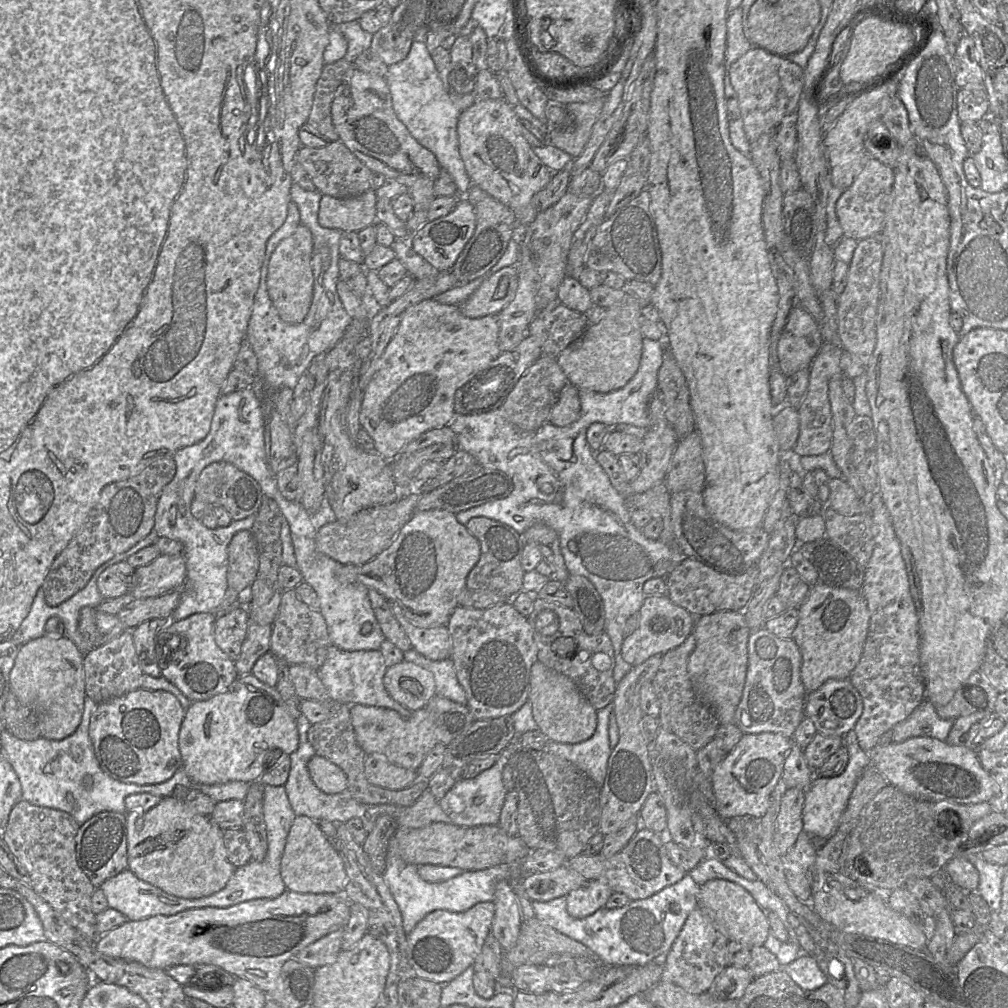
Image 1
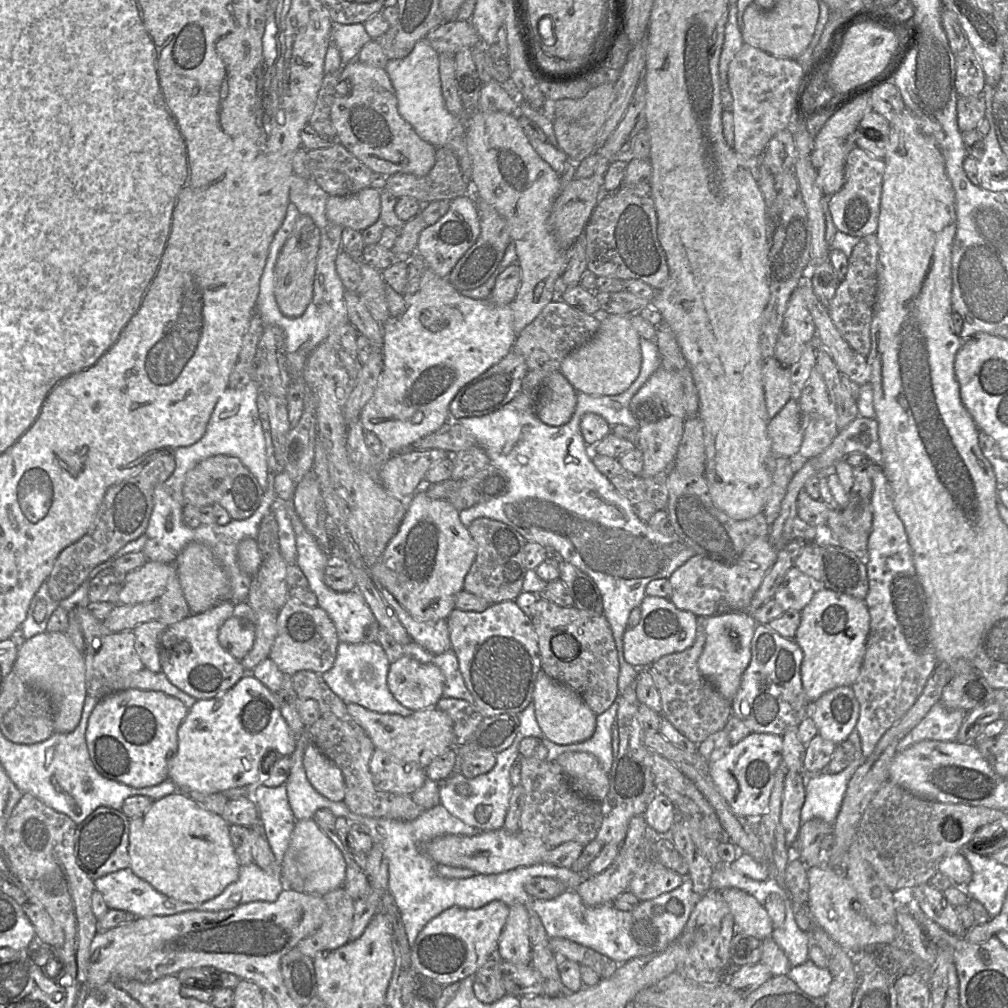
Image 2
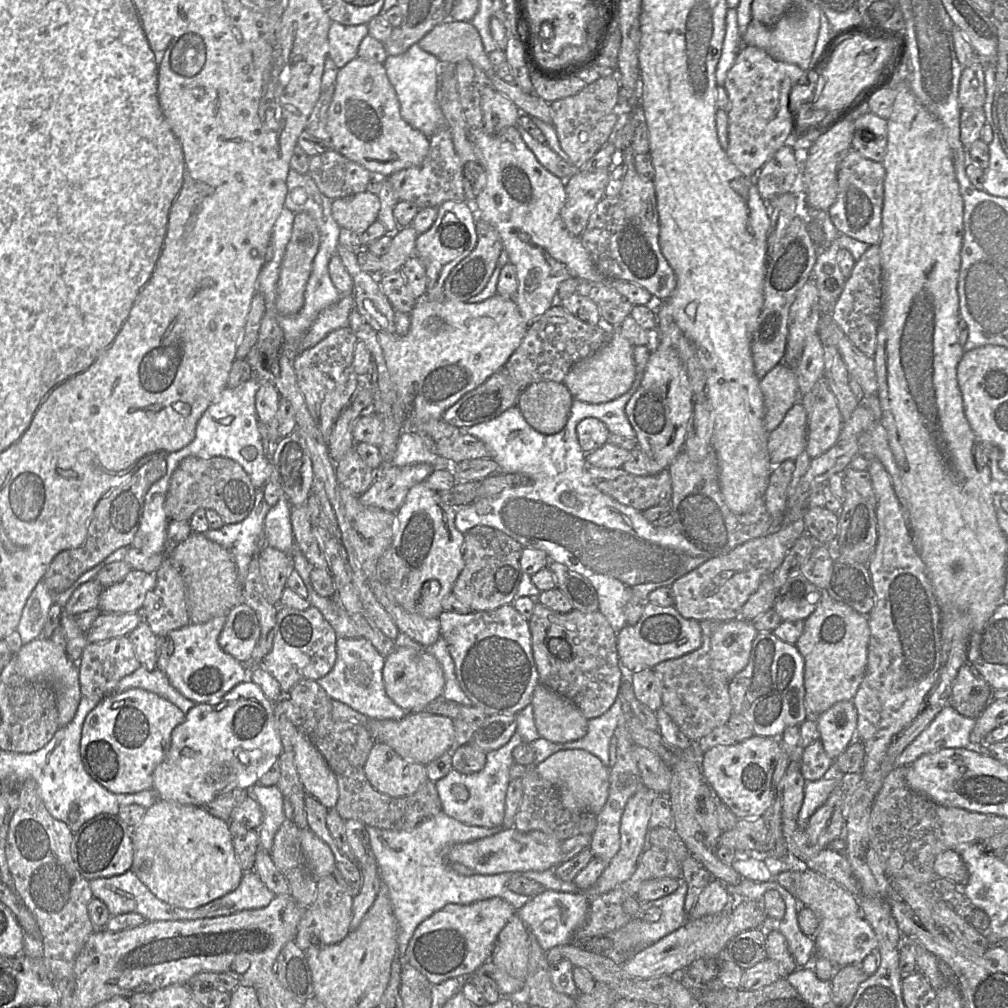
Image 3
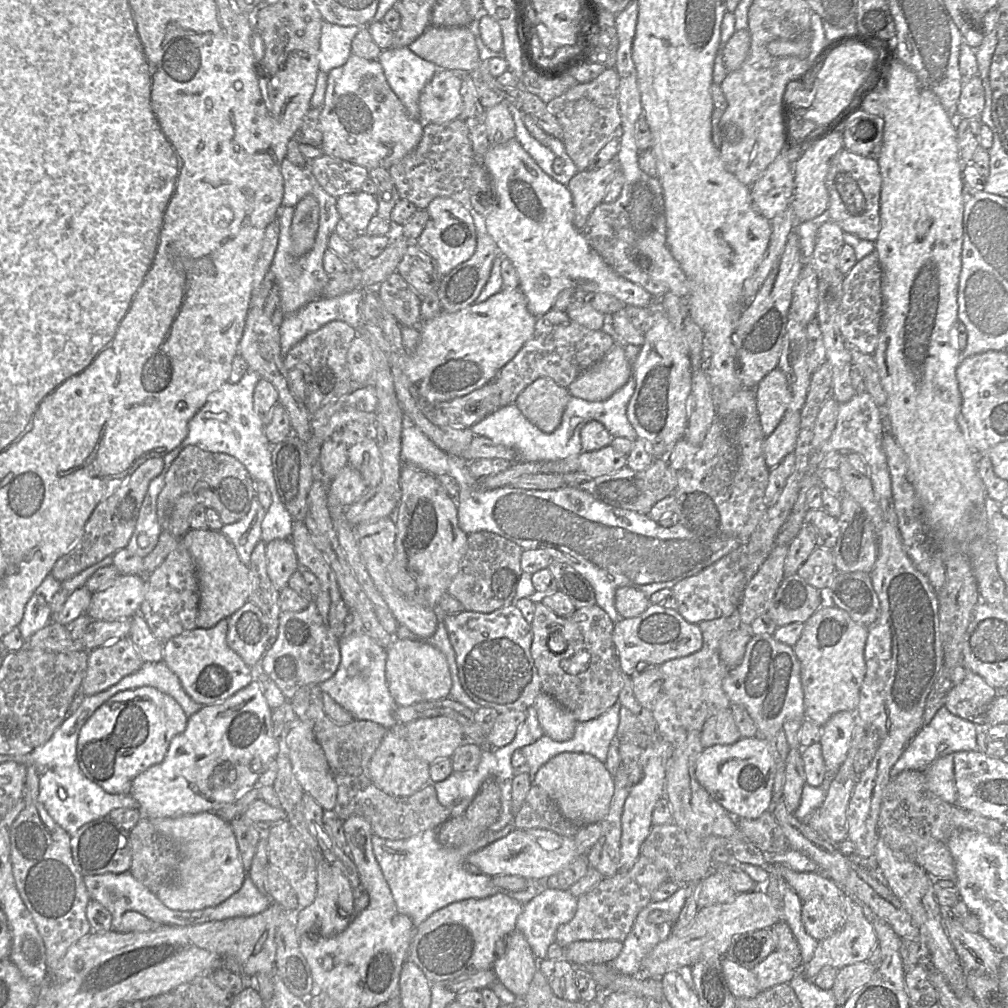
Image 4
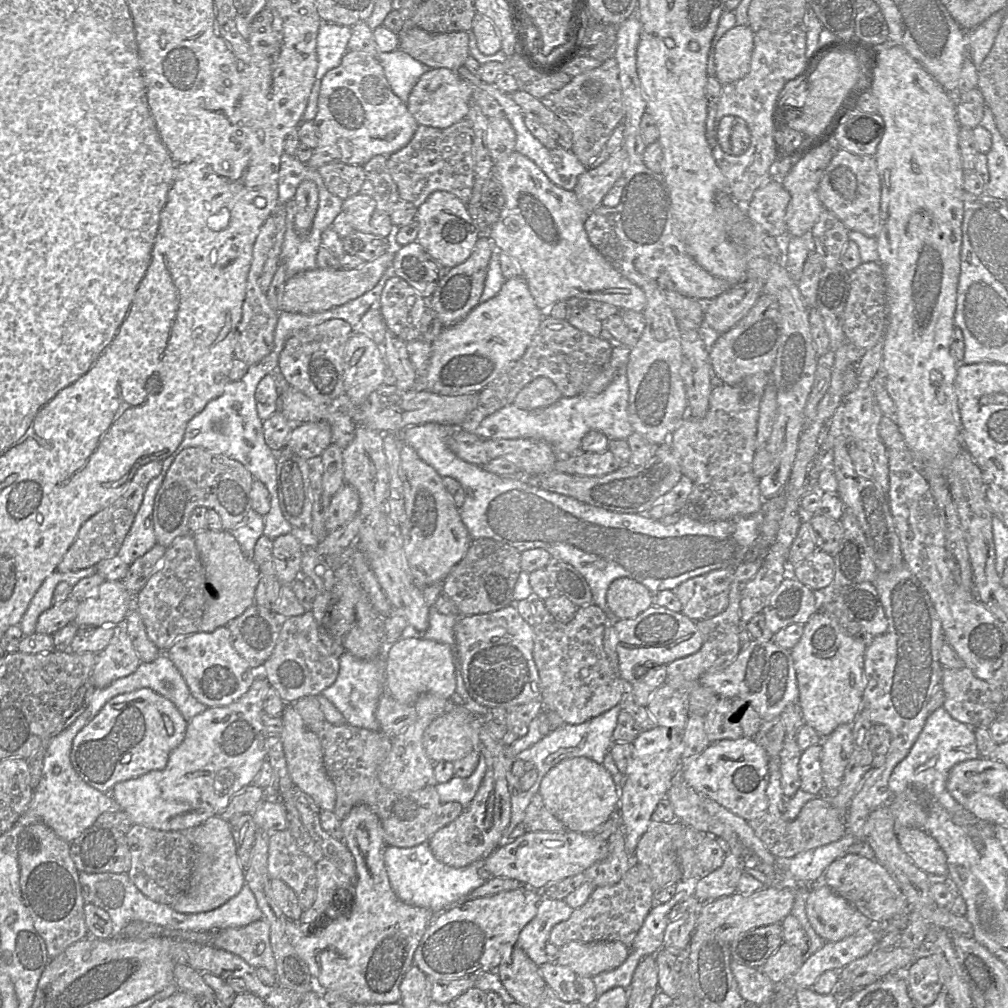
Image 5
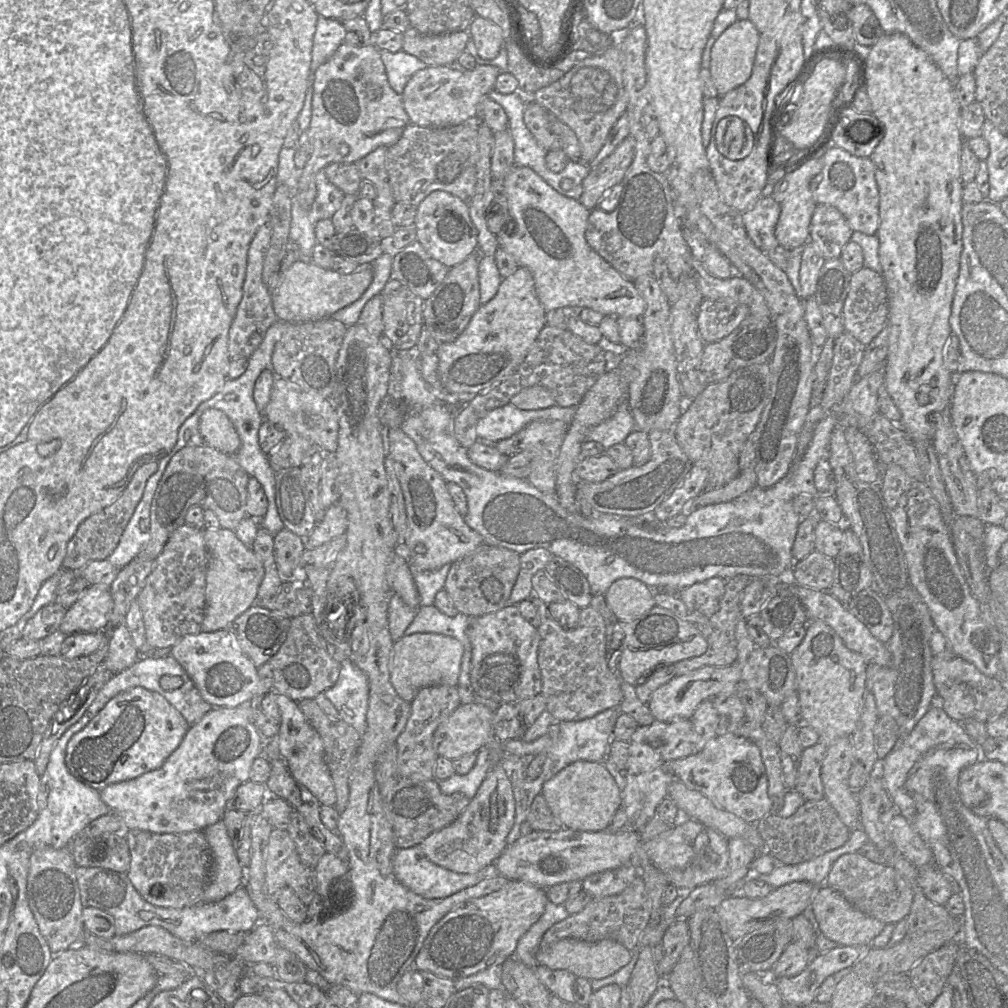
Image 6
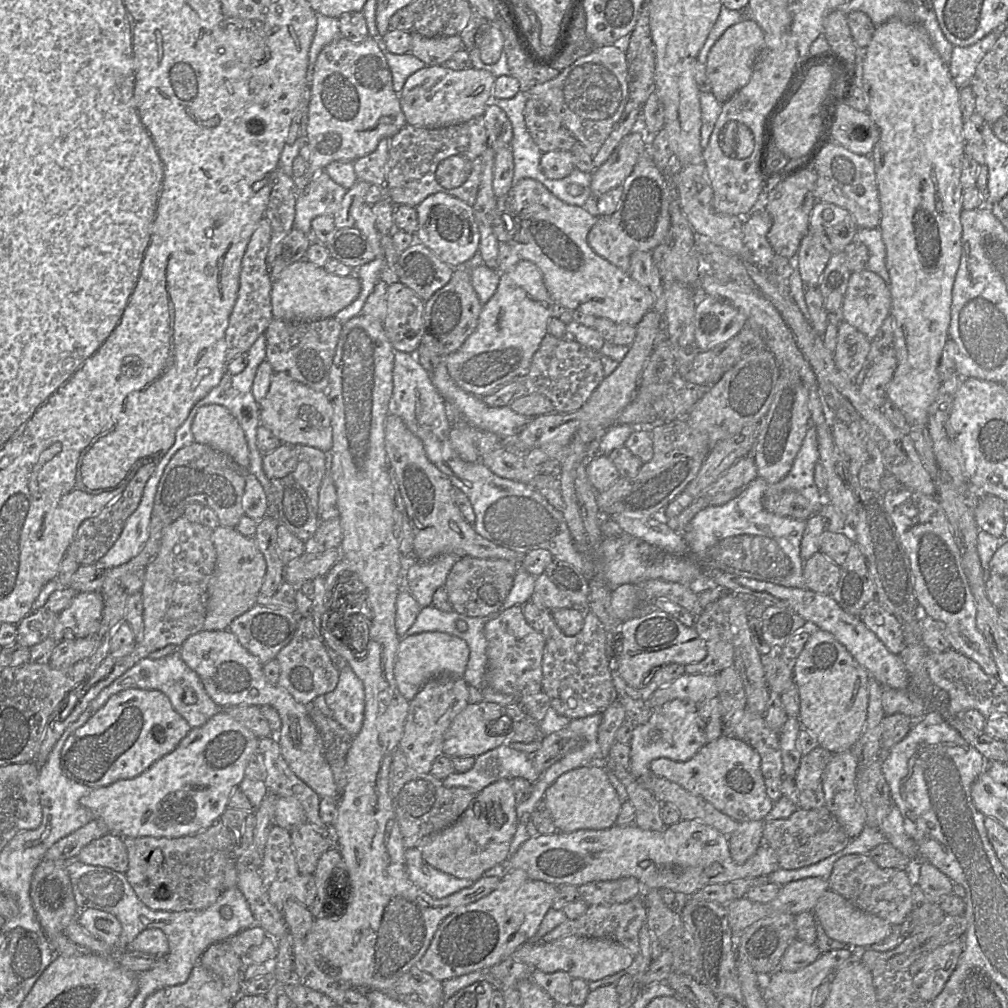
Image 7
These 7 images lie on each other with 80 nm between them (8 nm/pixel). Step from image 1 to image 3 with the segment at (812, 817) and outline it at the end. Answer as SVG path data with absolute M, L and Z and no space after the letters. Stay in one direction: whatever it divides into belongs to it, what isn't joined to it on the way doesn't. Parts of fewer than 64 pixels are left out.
M833 763L821 779L805 782L803 803L797 818L799 826L806 826L810 816L826 802L831 792L838 785L839 772L833 768Z

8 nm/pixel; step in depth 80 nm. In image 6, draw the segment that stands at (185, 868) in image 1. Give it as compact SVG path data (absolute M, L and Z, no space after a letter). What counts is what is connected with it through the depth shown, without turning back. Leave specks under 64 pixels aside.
M223 821L204 831L211 850L212 864L203 894L203 903L218 902L245 883L245 869L240 865Z

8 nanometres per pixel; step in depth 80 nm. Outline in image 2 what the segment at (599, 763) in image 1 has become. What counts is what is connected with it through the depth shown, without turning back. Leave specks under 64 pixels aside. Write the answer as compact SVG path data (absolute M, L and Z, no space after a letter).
M618 702L613 704L602 714L596 717L596 729L588 740L568 745L558 745L545 737L541 739L542 744L547 748L546 760L556 761L560 754L565 752L586 752L595 756L602 769L609 773L613 764L612 755L612 726L616 722Z

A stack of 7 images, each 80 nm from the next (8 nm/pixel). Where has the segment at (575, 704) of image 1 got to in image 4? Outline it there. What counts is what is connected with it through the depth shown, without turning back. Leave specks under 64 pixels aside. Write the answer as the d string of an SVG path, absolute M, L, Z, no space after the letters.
M541 691L536 697L533 707L546 736L559 742L573 737L578 722L552 696Z

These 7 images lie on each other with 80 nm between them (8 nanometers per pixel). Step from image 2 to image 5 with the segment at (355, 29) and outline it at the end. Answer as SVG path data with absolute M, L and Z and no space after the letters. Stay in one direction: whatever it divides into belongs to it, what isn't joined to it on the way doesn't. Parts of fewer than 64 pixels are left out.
M322 21L317 36L316 81L321 81L329 70L340 65L343 56L349 50L350 37L351 27Z

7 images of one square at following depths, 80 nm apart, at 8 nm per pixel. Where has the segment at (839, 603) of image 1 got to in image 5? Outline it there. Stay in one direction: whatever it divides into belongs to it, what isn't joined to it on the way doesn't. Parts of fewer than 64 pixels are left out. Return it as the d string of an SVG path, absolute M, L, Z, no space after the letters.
M818 610L804 625L800 641L791 649L799 689L798 704L804 722L822 738L829 736L841 724L852 724L859 714L866 687L864 658L867 644L864 637L849 635L833 615Z

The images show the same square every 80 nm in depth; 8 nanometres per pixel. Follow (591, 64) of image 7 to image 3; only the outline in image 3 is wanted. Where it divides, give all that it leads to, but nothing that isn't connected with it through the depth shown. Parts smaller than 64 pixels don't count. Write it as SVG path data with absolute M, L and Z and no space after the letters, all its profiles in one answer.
M616 75L601 77L587 84L577 94L549 103L552 125L556 130L560 146L577 169L581 168L610 139L618 118L618 103L619 79Z

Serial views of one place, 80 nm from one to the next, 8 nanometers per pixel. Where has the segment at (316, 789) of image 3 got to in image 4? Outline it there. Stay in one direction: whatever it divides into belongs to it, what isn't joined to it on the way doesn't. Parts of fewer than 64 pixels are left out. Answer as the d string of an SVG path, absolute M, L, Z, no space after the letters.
M297 719L289 728L286 742L292 772L303 791L309 794L324 810L333 810L337 799L337 784L311 728Z

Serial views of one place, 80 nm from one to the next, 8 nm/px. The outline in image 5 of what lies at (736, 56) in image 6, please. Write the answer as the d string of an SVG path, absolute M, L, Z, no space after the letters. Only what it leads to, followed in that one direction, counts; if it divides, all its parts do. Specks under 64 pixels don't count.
M735 25L721 37L715 49L715 77L722 85L746 76L753 47L753 32L748 25Z

